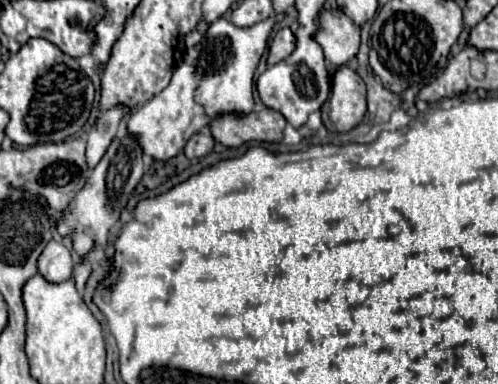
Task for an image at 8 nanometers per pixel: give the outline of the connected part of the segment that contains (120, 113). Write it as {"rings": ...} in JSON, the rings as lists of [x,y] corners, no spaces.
{"rings":[[[110,108],[108,112],[102,112],[98,116],[98,120],[94,122],[94,126],[88,132],[86,156],[88,156],[88,166],[90,168],[94,168],[102,160],[104,152],[108,150],[108,144],[116,136],[116,130],[118,130],[122,118],[130,112],[132,112],[130,108]]]}

